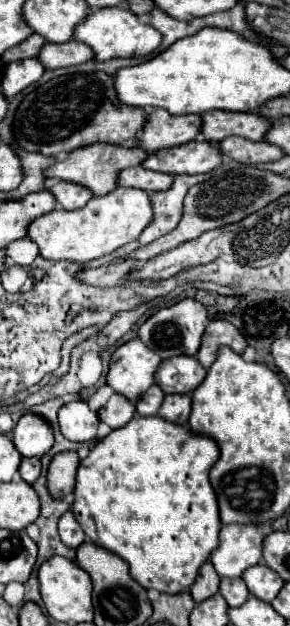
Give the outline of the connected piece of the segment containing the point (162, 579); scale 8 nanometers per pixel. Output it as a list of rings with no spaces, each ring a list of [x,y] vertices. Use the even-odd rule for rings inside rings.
[[[134,417],[128,425],[114,429],[98,441],[90,455],[78,467],[72,511],[86,533],[86,539],[116,553],[130,565],[130,575],[146,589],[162,593],[188,591],[198,569],[218,547],[220,515],[214,489],[210,485],[210,467],[220,451],[212,437],[194,433],[188,427],[168,423],[162,417]]]

